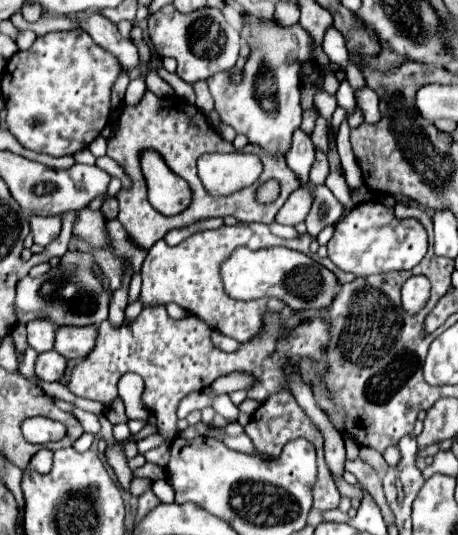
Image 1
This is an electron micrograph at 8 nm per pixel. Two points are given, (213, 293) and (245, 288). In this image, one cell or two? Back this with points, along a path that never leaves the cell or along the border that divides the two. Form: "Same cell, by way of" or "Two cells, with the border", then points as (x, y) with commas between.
Two cells, with the border (244, 246), (236, 248), (232, 255), (228, 256), (220, 266), (220, 278), (226, 294), (236, 300), (243, 301), (274, 297), (283, 300), (295, 312)

